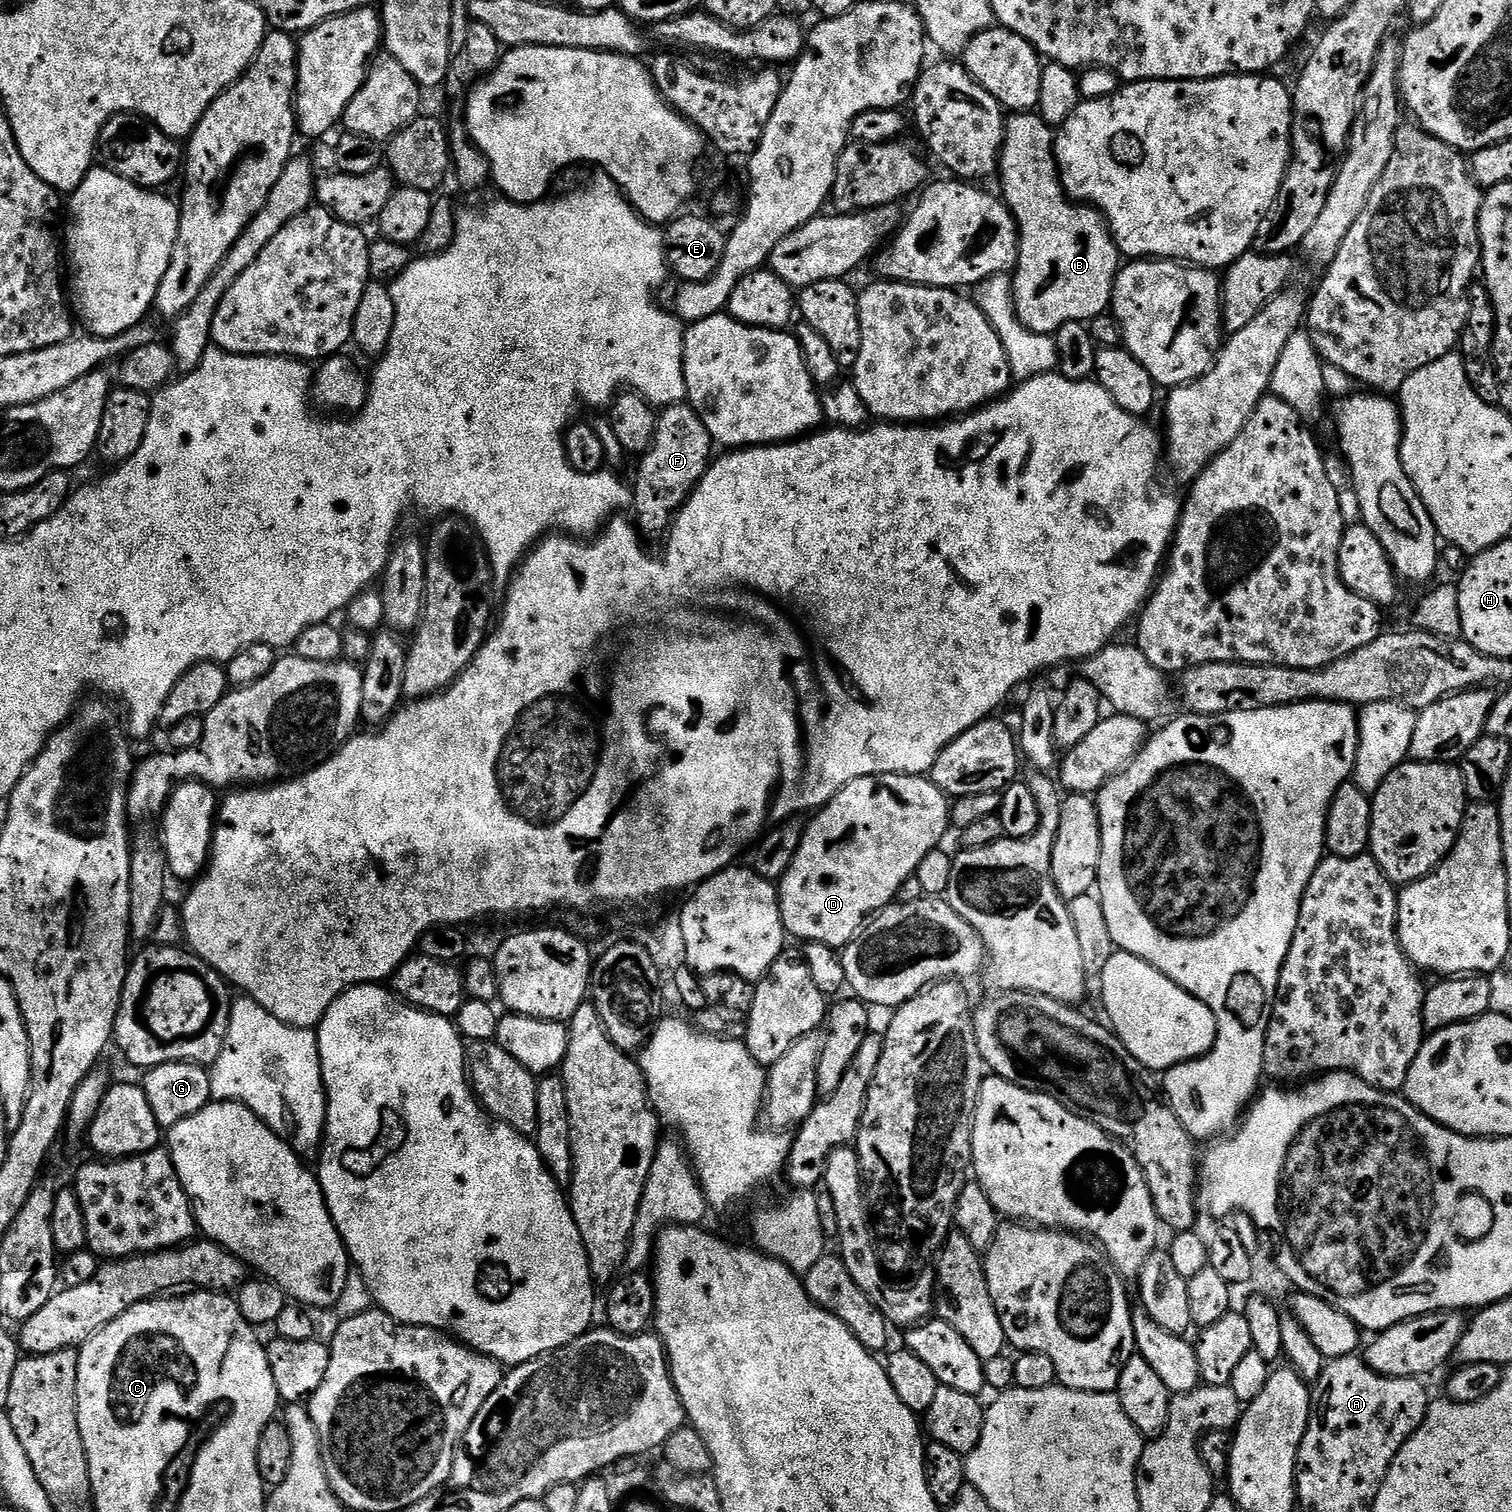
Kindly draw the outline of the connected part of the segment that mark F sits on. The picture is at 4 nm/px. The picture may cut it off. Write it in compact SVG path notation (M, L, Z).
M669 404L657 415L654 442L648 451L639 457L640 469L636 472L636 484L632 488L632 503L634 505L635 523L645 537L667 534L676 523L676 514L684 507L684 503L692 497L693 490L700 479L706 474L709 464L714 459L714 441L710 430L706 430L706 422L692 409L691 404Z

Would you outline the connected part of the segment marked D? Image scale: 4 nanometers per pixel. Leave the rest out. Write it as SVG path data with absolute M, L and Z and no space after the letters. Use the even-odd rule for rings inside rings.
M903 774L899 776L867 776L866 778L858 778L846 785L834 799L819 809L812 818L812 821L810 819L807 821L802 846L798 846L790 870L786 870L784 879L779 881L780 913L782 914L785 933L789 937L797 936L800 942L822 942L826 946L840 950L843 949L845 944L849 944L865 927L869 917L887 908L896 900L902 882L906 882L909 878L915 876L916 868L922 862L922 858L926 858L926 854L937 851L941 847L940 839L947 832L950 832L950 800L932 783L931 779L924 776L905 776Z

